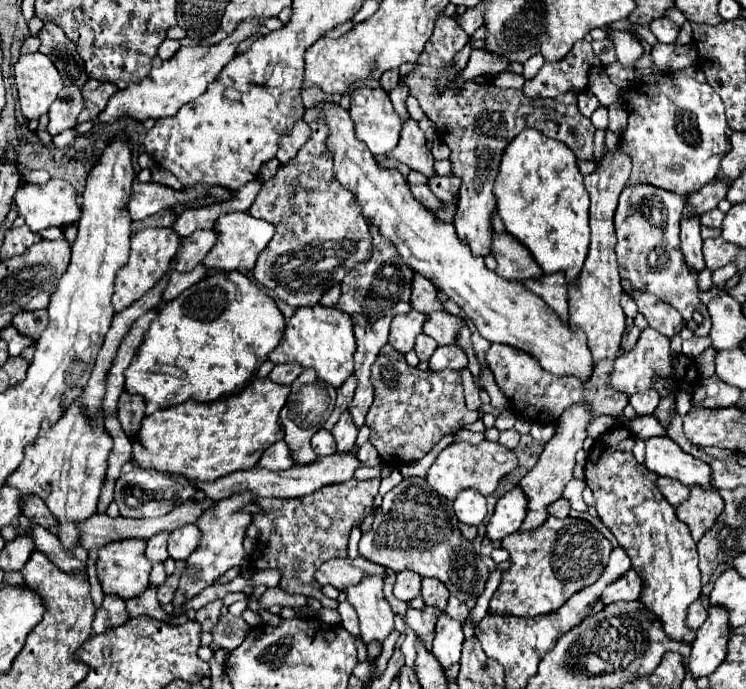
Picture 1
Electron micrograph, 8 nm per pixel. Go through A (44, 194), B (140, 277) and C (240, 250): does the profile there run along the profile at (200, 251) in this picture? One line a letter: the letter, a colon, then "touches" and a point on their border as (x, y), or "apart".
A: apart
B: touches (178, 247)
C: touches (213, 244)

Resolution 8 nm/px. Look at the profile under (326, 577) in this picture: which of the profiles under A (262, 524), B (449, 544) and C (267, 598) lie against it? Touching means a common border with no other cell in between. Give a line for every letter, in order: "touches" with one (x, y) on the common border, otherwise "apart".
A: touches (322, 564)
B: touches (372, 561)
C: apart

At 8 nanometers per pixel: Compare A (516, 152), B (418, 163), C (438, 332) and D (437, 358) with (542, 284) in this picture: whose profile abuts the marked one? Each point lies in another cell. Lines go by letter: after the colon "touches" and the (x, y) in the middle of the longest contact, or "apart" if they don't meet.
A: touches (561, 273)
B: apart
C: apart
D: apart

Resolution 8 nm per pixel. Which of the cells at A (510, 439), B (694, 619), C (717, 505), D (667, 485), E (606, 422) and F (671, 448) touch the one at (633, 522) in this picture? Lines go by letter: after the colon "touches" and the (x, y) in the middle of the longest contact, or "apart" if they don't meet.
A: apart
B: touches (686, 615)
C: touches (686, 524)
D: touches (662, 493)
E: touches (603, 432)
F: touches (651, 470)

